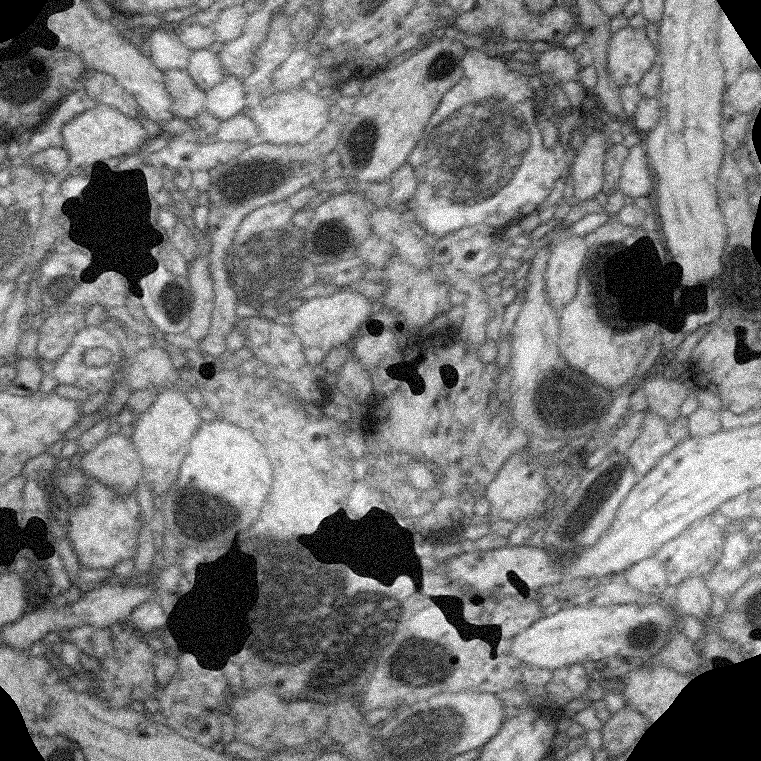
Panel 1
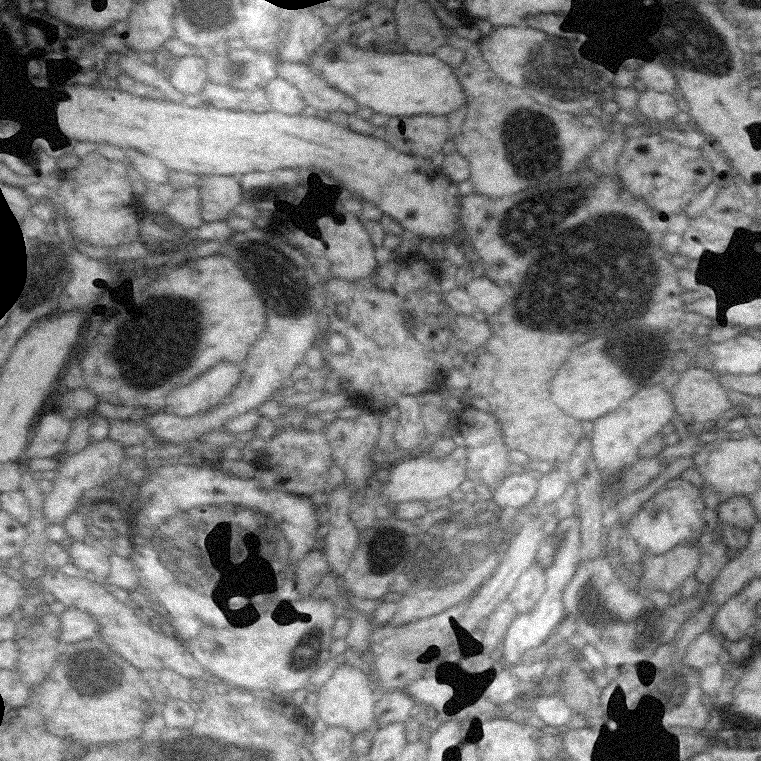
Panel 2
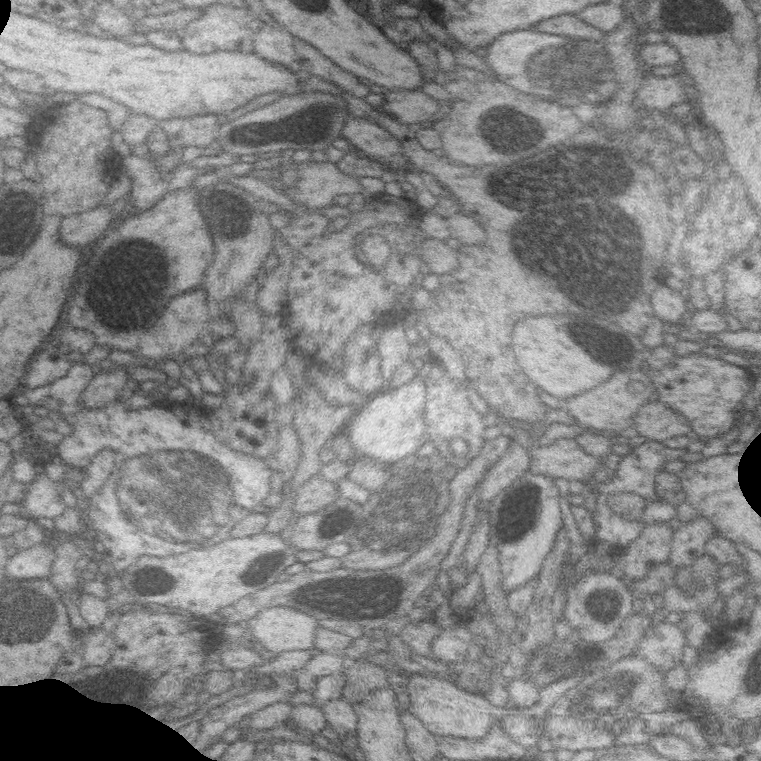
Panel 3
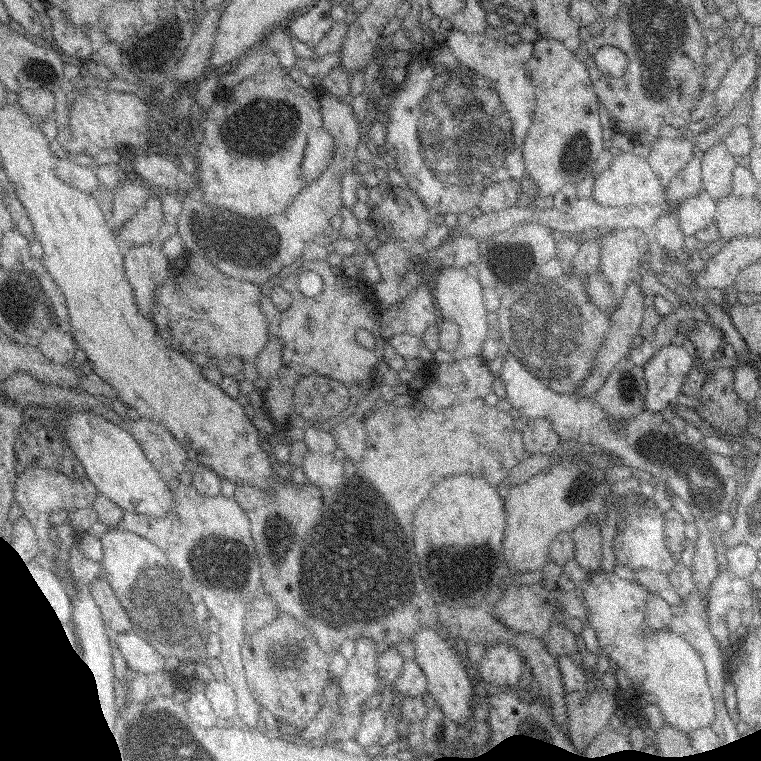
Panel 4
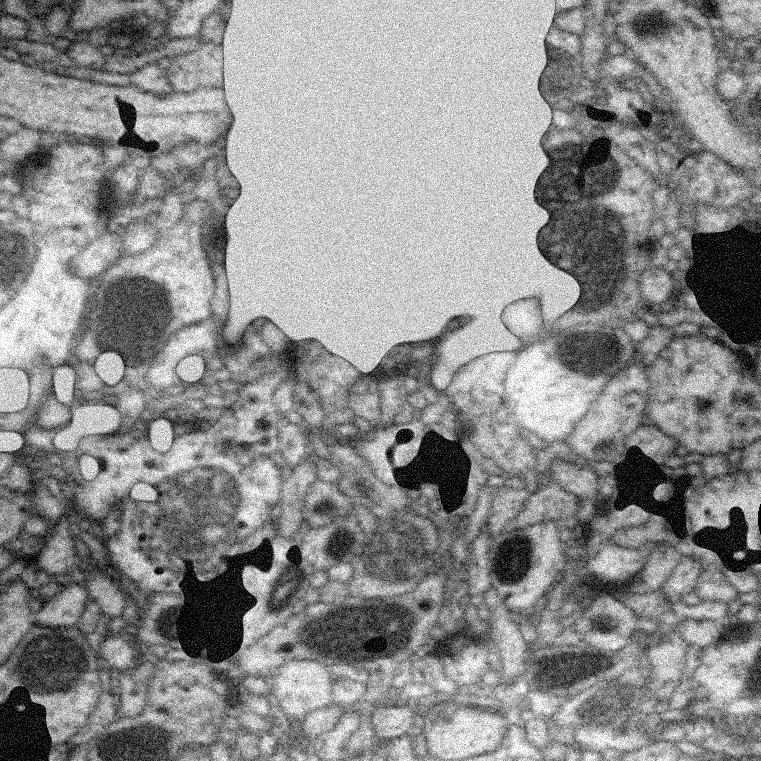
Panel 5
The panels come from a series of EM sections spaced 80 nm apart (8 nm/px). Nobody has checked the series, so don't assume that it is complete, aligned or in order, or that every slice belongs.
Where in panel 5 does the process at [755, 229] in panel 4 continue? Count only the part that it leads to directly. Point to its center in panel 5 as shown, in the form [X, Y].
[391, 722]

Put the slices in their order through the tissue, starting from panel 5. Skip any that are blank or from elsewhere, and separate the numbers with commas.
5, 3, 1, 2, 4

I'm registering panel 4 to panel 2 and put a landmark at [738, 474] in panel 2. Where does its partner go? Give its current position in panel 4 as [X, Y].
[629, 614]

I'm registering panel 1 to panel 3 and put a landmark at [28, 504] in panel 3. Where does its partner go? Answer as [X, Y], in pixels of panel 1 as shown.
[570, 50]

